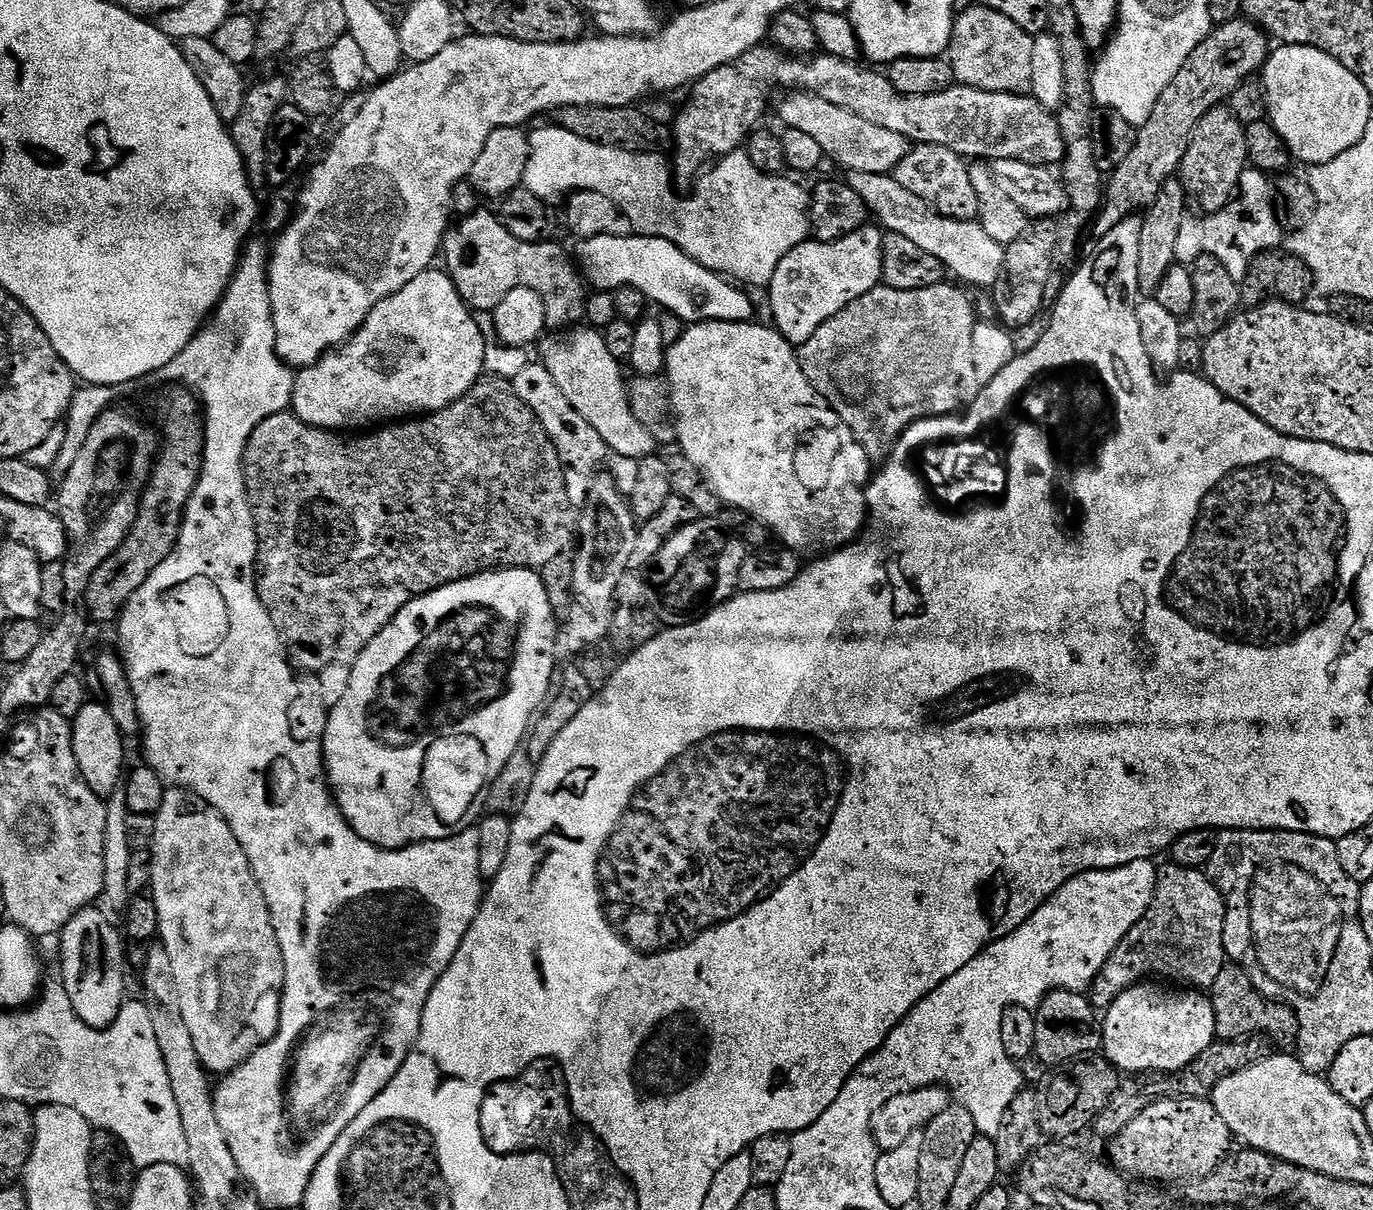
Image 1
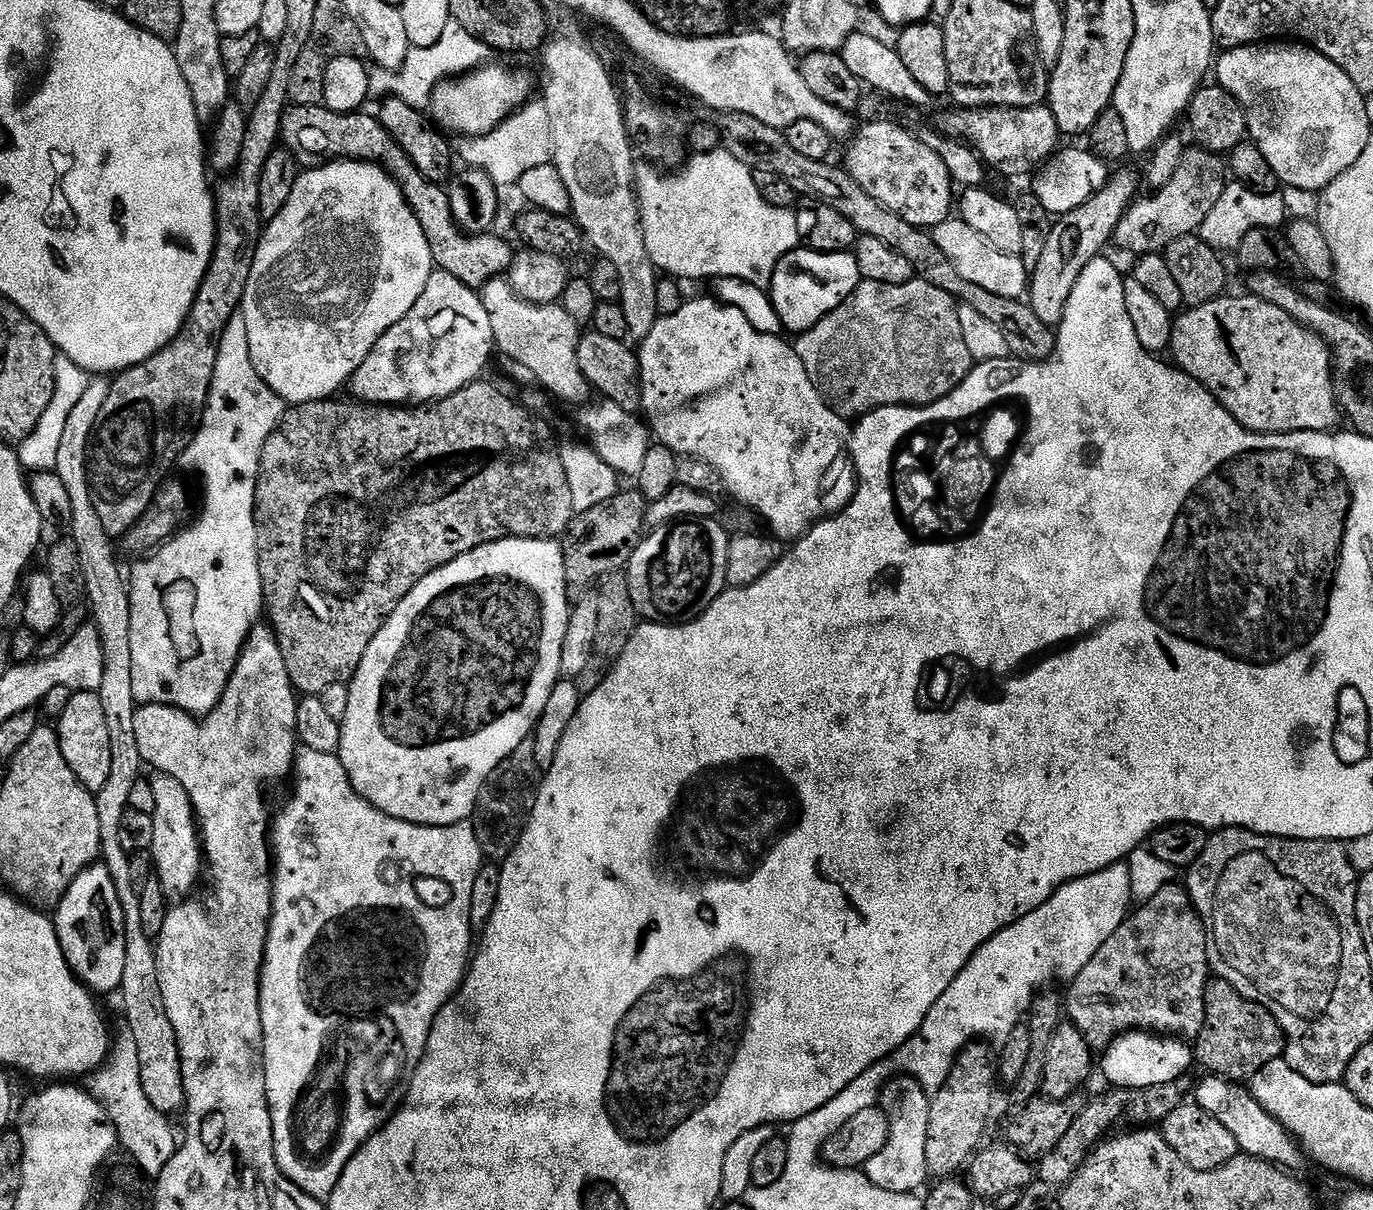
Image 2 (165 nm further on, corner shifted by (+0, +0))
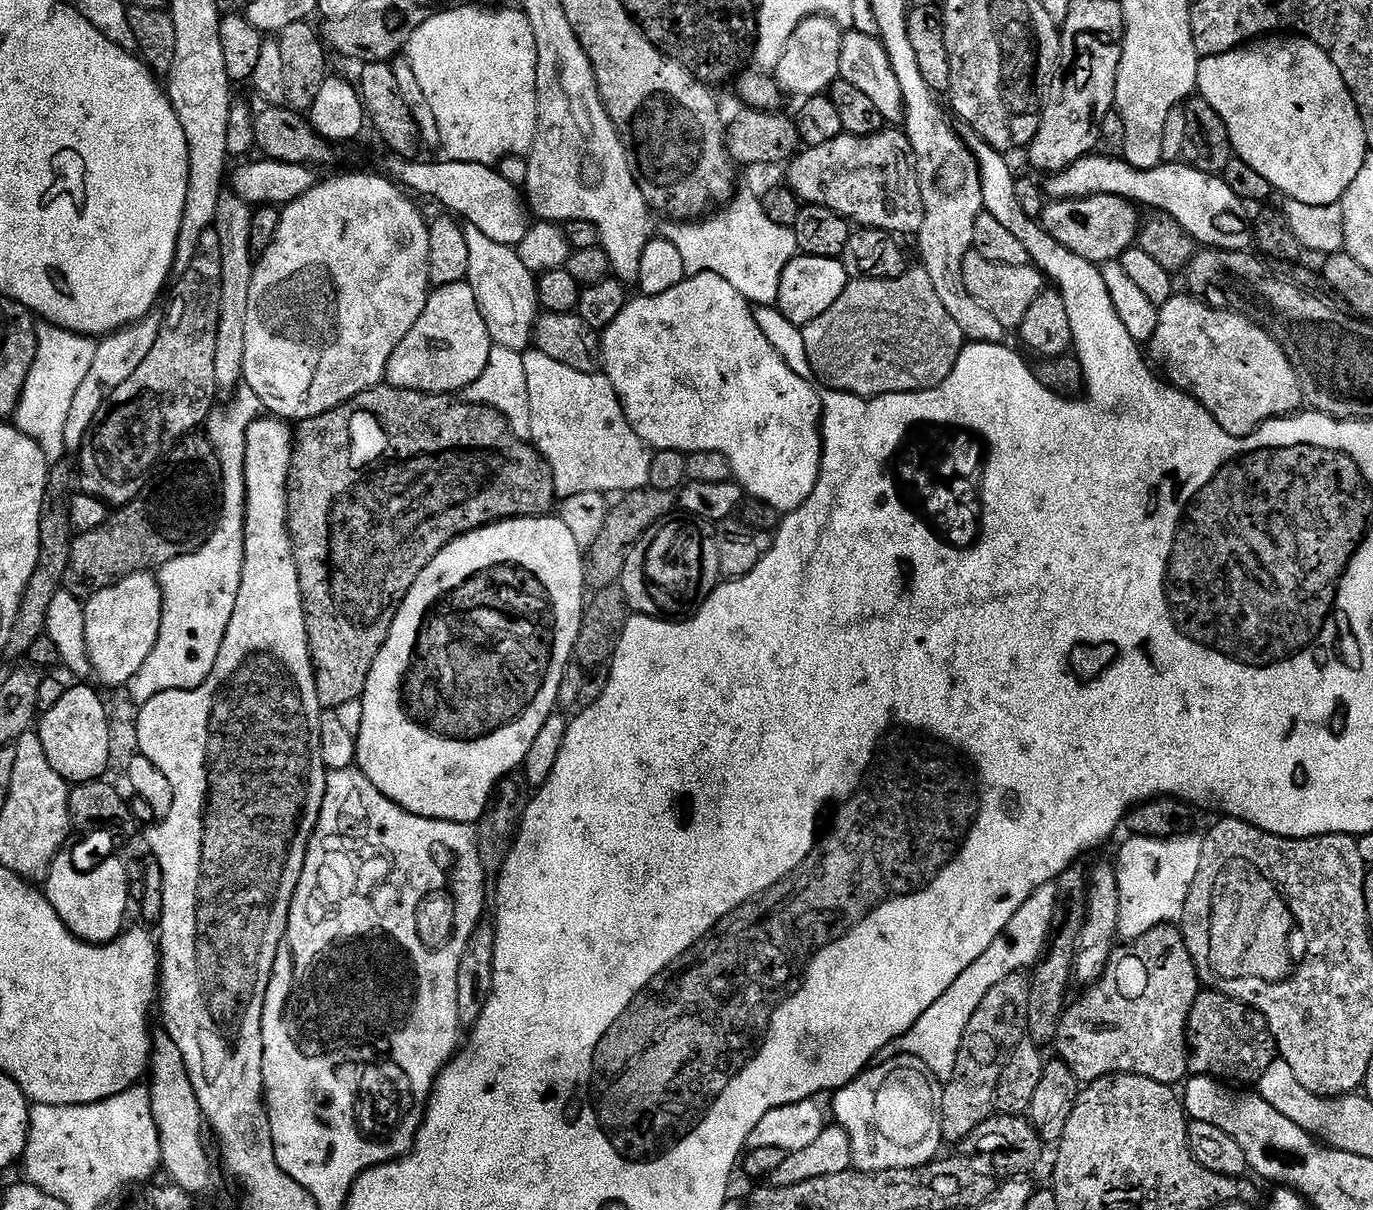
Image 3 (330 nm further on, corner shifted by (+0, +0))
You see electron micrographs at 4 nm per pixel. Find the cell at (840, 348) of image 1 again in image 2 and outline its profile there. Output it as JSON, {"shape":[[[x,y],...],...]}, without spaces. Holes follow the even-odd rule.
{"shape":[[[919,278],[902,286],[861,280],[842,306],[830,310],[830,314],[823,316],[810,330],[799,333],[794,347],[820,397],[846,421],[855,421],[879,408],[933,404],[946,398],[946,394],[959,386],[974,367],[962,326],[958,323],[959,309],[958,301],[946,294],[946,290],[938,290],[938,286],[930,286],[930,282]]]}

